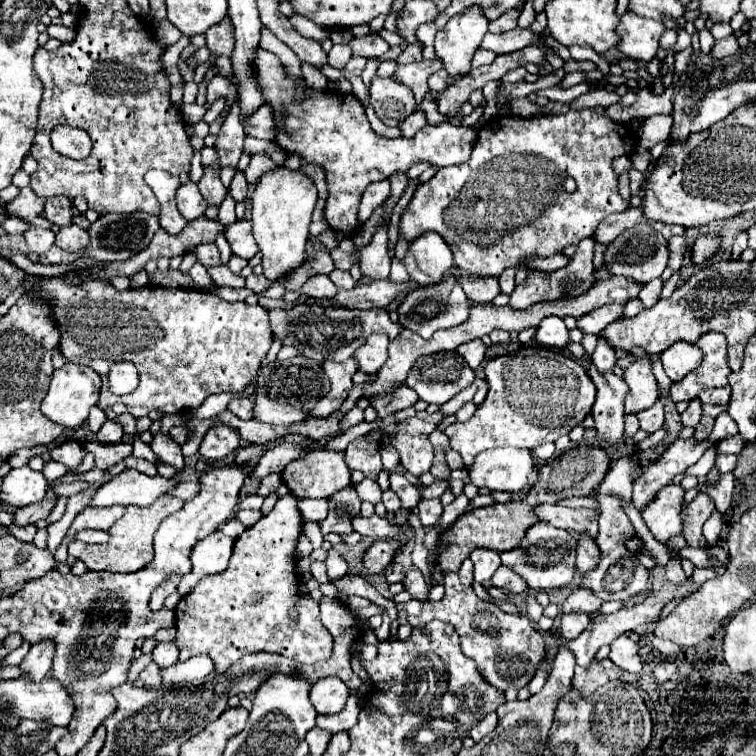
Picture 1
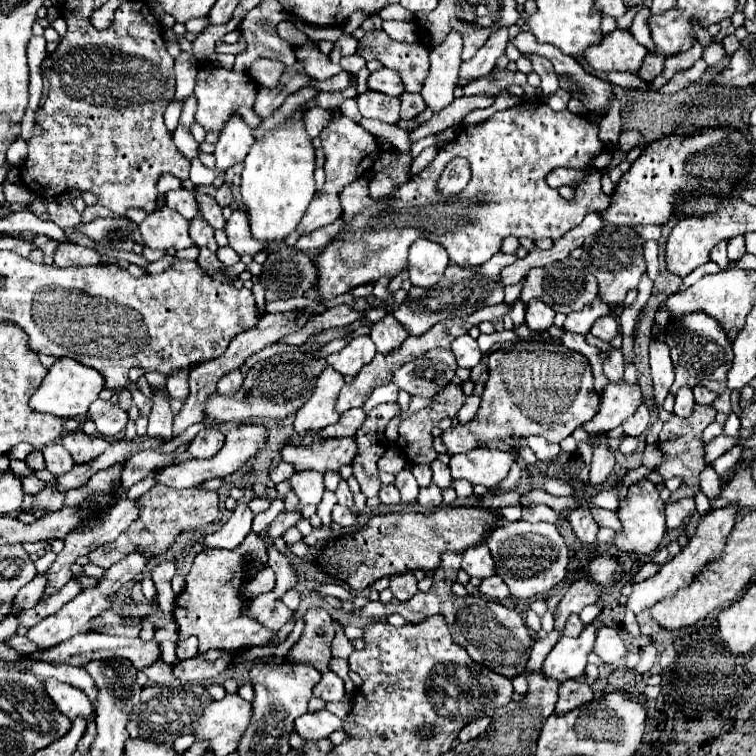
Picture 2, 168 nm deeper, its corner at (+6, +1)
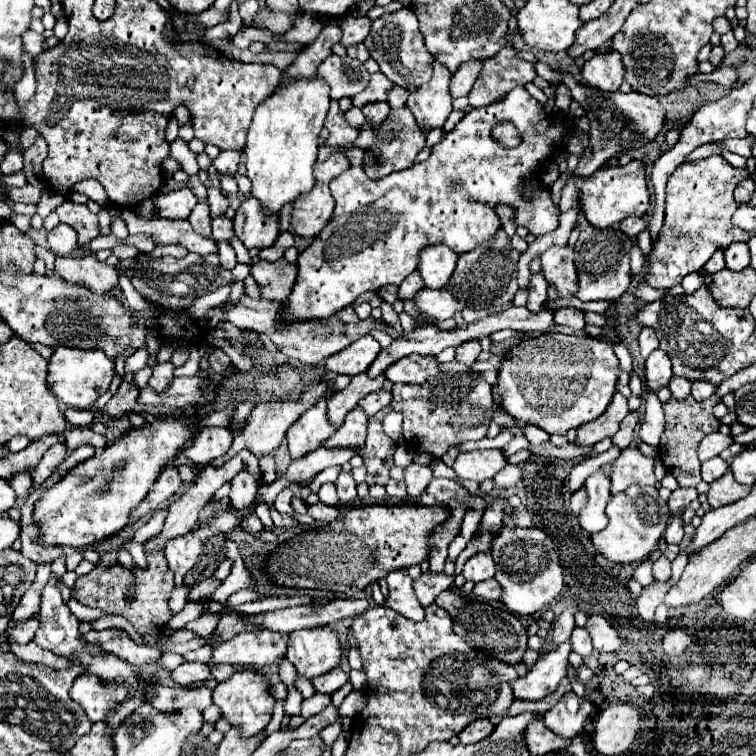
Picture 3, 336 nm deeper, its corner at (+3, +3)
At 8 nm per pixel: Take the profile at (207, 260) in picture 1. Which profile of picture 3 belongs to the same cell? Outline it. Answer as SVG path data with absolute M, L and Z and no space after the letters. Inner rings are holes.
M198 203L198 205L192 209L188 221L190 221L192 229L194 229L198 235L212 239L212 229L210 229L212 217L210 217L210 209L208 209L206 203Z

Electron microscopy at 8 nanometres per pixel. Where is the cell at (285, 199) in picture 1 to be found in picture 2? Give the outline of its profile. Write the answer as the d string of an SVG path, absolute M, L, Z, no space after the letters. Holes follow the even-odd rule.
M303 103L283 125L257 139L243 161L241 195L255 239L265 237L267 243L283 243L285 237L295 231L315 195L315 149L301 121L307 109L307 103Z

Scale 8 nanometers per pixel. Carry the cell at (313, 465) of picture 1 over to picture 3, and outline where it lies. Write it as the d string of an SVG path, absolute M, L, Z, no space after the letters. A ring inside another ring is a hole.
M360 407L352 409L346 415L346 421L342 423L342 427L332 437L328 437L320 447L326 447L326 449L334 449L334 447L362 449L364 439L366 439L366 423L368 423L368 417L360 411Z

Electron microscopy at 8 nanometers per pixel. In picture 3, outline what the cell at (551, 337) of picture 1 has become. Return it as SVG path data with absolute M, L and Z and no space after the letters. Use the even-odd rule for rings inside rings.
M542 273L530 277L530 287L528 287L528 303L526 307L534 313L546 309L546 299L548 299L548 283L542 277Z

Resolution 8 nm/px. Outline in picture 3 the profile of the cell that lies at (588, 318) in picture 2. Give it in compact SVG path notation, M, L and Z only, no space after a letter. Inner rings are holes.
M576 307L558 309L558 311L554 313L554 321L556 321L558 325L572 327L572 329L584 329L584 327L586 327L584 311L582 311L582 309L576 309Z

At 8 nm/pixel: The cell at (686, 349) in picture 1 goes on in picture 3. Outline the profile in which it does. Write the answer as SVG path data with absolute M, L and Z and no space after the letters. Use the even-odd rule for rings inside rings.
M656 349L650 353L646 359L646 383L652 393L658 393L662 387L666 387L672 379L672 363L670 357L662 351Z

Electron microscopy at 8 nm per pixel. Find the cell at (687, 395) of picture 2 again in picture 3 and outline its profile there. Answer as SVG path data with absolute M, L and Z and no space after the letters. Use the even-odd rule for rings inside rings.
M674 377L674 379L670 381L668 387L670 387L672 395L676 395L678 401L684 401L684 399L690 395L690 387L692 387L692 383L690 383L688 379L678 379L678 377Z

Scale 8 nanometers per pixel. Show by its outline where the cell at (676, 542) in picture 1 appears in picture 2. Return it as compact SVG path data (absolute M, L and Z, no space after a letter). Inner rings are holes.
M689 497L689 499L683 499L683 501L677 501L677 503L667 503L665 505L665 513L667 513L667 527L669 529L677 529L683 525L683 521L693 515L695 511L695 499Z

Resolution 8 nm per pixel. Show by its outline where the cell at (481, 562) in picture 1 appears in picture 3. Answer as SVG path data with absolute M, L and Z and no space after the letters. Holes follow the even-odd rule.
M476 553L474 557L470 557L464 565L462 575L466 577L466 581L484 581L494 577L494 561L490 553Z

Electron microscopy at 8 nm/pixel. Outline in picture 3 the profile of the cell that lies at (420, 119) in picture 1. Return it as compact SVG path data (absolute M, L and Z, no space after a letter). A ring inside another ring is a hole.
M394 87L394 89L390 91L390 95L388 95L390 107L392 107L392 109L402 109L402 107L406 105L408 95L410 95L408 89L404 89L404 87Z

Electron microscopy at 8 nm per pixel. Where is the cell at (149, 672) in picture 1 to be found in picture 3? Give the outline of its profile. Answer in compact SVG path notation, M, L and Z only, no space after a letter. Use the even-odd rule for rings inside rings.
M182 663L172 671L172 679L182 687L190 687L206 679L212 679L212 675L210 669L204 667L204 663Z

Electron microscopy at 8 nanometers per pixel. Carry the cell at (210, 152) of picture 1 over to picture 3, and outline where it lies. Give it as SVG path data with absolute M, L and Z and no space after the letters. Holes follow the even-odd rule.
M220 215L220 217L214 217L212 219L212 235L214 239L224 239L228 241L232 235L234 235L234 227L232 227L232 219L228 219L226 215Z

